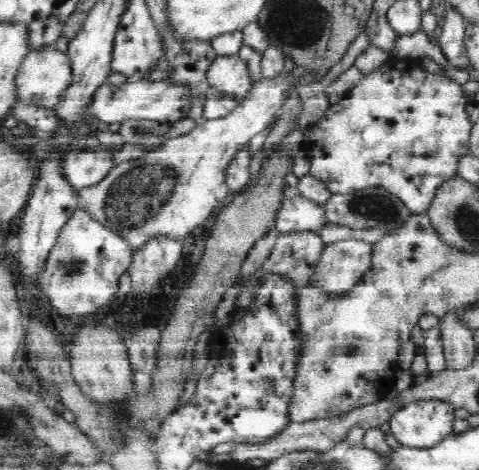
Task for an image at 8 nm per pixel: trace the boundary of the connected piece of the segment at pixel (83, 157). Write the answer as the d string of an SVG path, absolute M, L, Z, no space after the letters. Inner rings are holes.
M102 144L93 151L84 147L77 148L64 161L63 174L67 182L77 191L99 184L115 167L111 158L113 152Z

